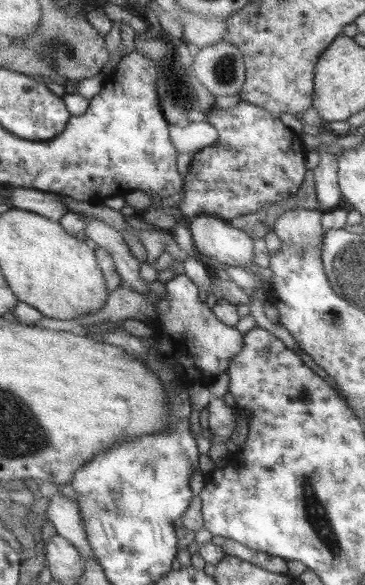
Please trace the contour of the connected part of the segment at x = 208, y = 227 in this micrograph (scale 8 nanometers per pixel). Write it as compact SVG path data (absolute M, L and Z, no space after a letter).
M192 216L187 228L191 232L198 258L205 265L226 264L244 267L244 264L254 263L251 237L232 227L220 216Z

